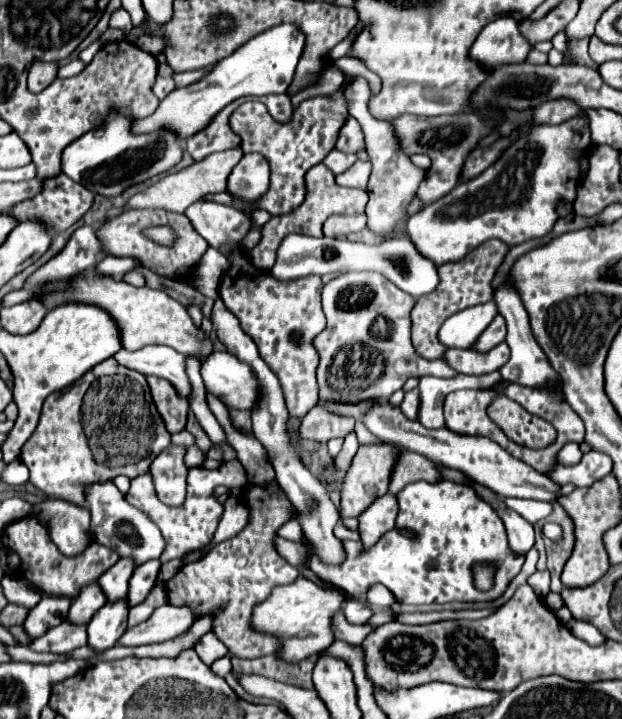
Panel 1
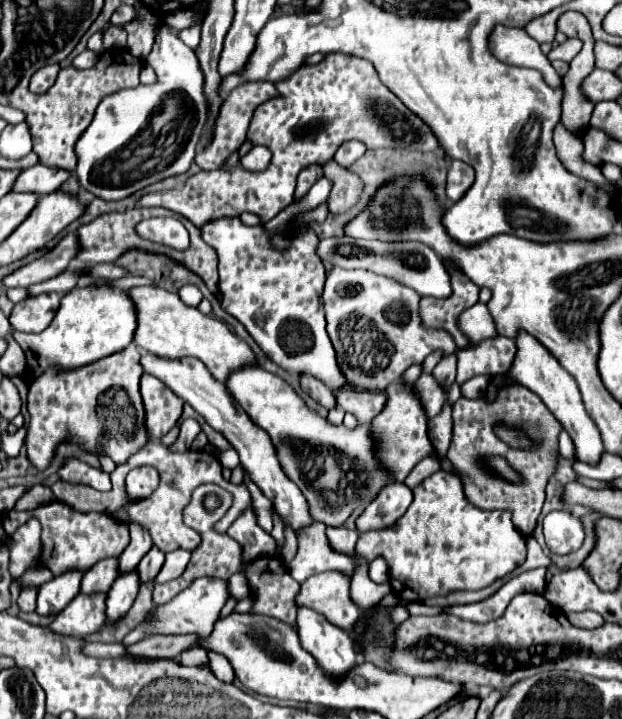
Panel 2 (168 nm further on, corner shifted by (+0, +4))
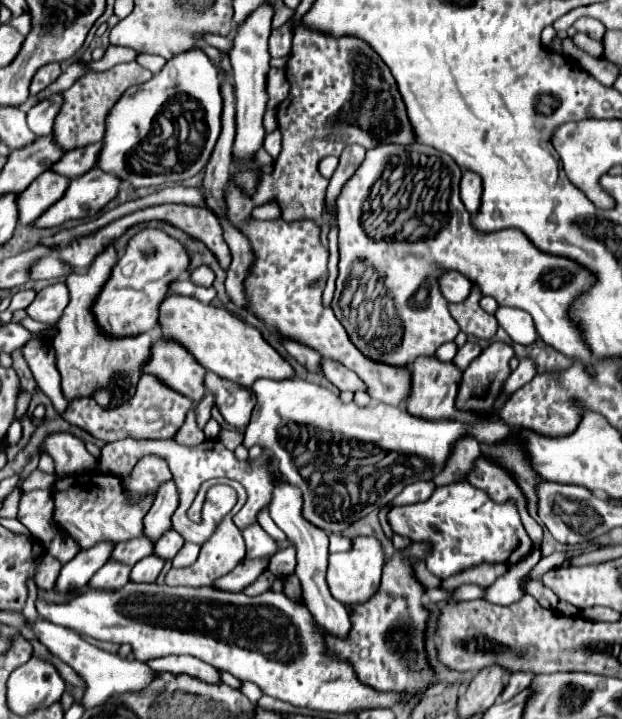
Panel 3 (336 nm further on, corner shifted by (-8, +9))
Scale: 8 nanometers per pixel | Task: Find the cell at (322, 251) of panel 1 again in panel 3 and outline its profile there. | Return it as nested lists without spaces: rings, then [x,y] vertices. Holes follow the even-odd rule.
[[[442,271],[440,277],[438,277],[438,285],[440,285],[444,299],[450,301],[450,303],[464,301],[470,293],[470,287],[472,287],[470,279],[456,273],[456,271]]]

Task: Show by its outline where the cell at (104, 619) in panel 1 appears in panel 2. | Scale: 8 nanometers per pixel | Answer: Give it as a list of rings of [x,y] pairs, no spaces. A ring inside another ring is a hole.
[[[136,570],[118,576],[108,592],[108,604],[106,604],[108,620],[120,620],[134,604],[138,590],[140,590],[140,576]]]

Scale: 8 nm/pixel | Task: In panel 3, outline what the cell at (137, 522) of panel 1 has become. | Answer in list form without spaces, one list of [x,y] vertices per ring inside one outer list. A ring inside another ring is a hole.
[[[54,433],[44,443],[46,453],[56,463],[56,473],[64,475],[80,475],[94,469],[96,459],[86,451],[84,441],[70,433]]]

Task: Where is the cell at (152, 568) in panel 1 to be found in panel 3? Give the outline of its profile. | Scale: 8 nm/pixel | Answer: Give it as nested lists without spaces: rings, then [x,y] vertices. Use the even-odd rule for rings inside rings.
[[[170,529],[154,543],[154,553],[160,555],[164,561],[172,561],[176,553],[182,549],[182,545],[184,545],[184,539],[174,529]]]

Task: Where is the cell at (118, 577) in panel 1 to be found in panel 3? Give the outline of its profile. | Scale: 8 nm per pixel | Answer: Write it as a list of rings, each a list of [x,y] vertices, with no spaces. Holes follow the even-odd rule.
[[[168,481],[160,487],[150,511],[144,517],[144,535],[152,541],[160,539],[164,531],[170,529],[170,517],[178,507],[178,491],[174,481]]]

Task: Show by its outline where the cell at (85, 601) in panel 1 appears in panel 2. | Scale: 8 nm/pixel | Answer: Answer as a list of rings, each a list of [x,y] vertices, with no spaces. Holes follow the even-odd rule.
[[[104,558],[94,564],[82,578],[82,592],[108,592],[118,576],[118,558]]]

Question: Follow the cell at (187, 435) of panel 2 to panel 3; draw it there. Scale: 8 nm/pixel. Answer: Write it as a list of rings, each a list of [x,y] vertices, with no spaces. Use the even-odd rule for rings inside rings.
[[[208,393],[208,395],[204,395],[204,399],[202,399],[202,401],[198,403],[198,407],[196,407],[196,423],[198,423],[200,429],[204,429],[204,425],[206,425],[208,419],[210,419],[212,403],[214,403],[214,397]]]

